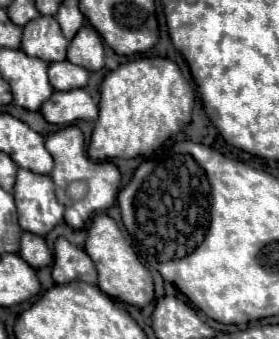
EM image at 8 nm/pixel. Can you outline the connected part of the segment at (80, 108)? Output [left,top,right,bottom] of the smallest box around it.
[40,89,98,123]

